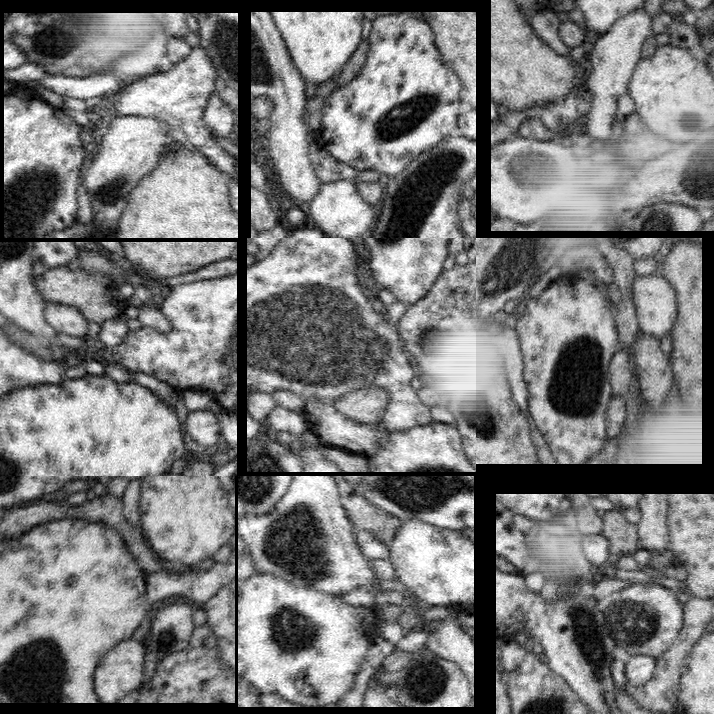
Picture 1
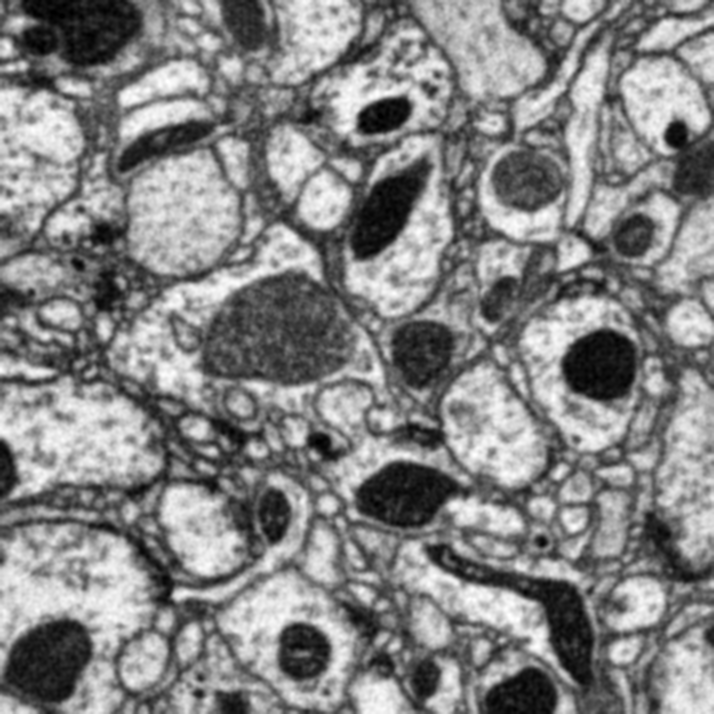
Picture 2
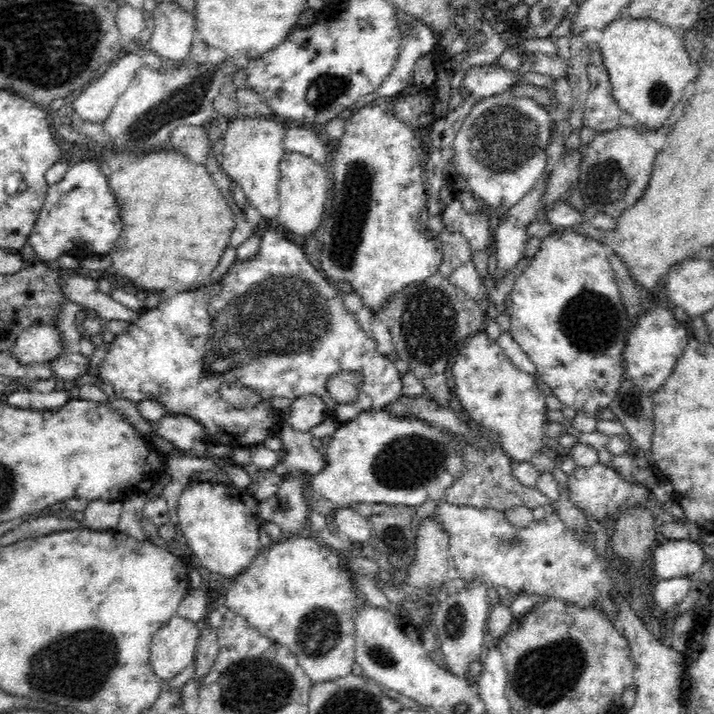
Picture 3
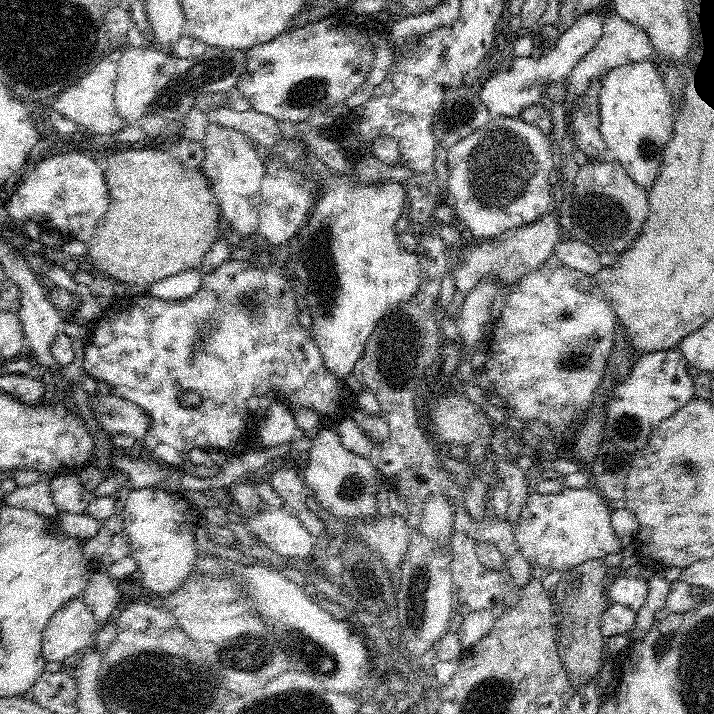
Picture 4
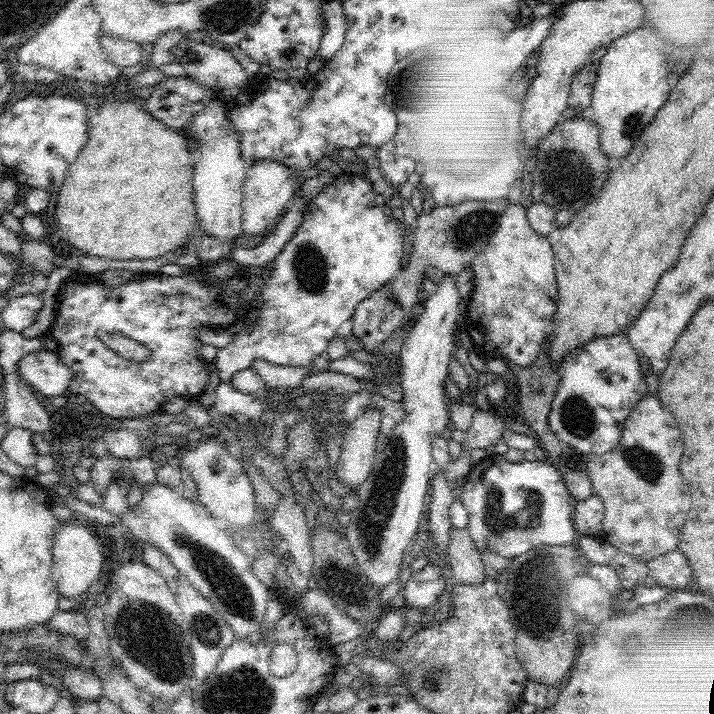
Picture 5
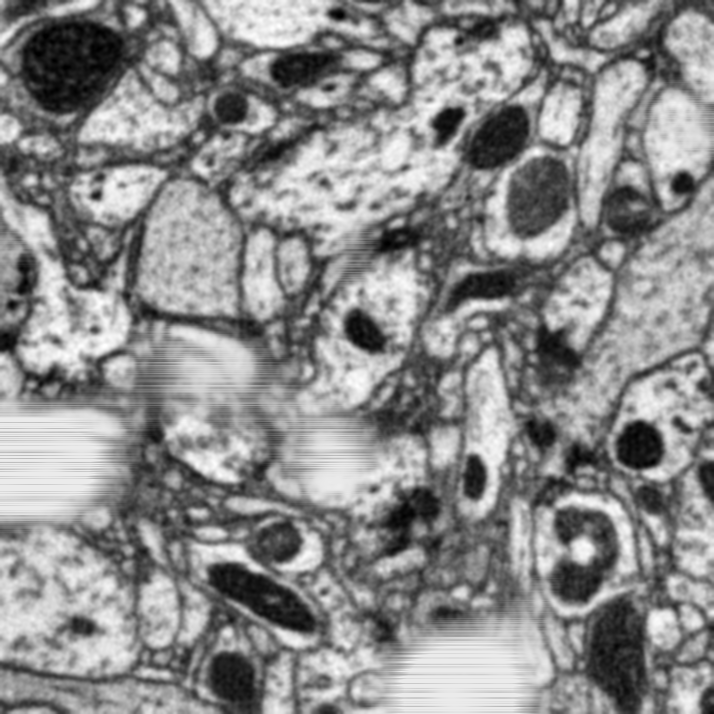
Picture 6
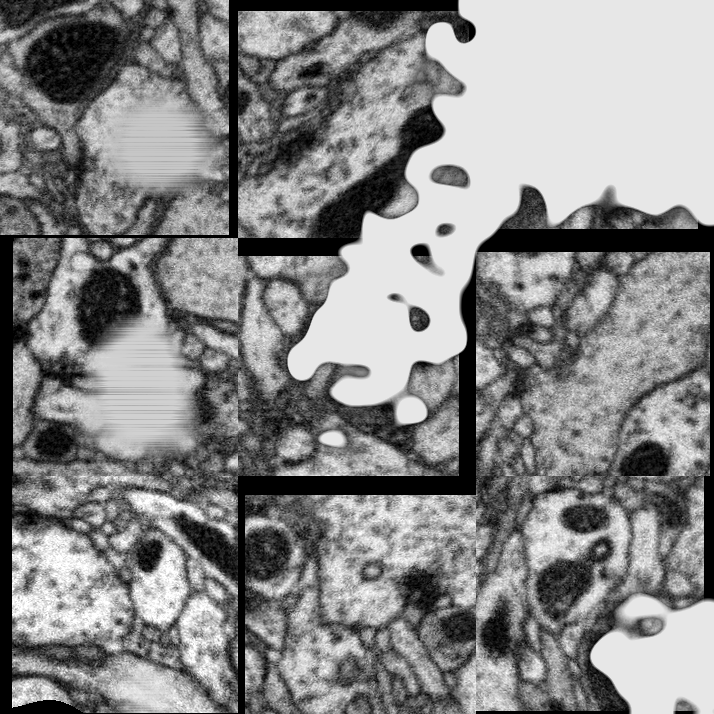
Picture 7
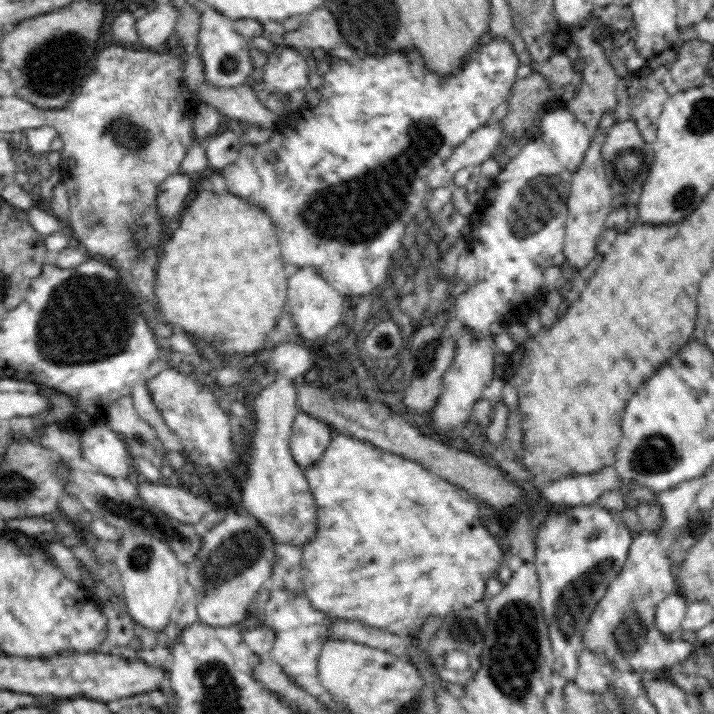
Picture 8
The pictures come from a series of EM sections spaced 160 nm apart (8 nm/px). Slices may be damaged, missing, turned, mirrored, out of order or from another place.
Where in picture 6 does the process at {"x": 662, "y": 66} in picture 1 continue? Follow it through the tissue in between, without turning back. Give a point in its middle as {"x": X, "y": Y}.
{"x": 677, "y": 143}

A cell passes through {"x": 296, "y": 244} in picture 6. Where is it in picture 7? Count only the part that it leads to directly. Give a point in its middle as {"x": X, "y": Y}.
{"x": 283, "y": 298}

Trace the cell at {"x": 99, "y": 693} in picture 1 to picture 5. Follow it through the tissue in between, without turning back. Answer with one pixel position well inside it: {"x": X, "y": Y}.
{"x": 77, "y": 557}

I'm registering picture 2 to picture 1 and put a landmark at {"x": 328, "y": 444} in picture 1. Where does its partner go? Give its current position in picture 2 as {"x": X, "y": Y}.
{"x": 325, "y": 454}

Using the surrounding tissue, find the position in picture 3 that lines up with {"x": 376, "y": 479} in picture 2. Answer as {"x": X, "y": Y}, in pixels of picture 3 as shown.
{"x": 389, "y": 452}

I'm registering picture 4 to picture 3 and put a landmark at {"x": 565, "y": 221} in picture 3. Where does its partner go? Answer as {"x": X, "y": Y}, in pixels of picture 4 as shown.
{"x": 561, "y": 260}

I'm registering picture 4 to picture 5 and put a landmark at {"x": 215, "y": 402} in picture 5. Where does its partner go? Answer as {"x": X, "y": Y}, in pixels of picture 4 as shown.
{"x": 255, "y": 454}

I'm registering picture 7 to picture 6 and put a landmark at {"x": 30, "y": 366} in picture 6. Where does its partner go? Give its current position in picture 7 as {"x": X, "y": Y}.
{"x": 56, "y": 353}

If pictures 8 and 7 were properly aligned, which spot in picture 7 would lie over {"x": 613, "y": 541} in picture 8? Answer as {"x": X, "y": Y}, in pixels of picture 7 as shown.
{"x": 602, "y": 530}

